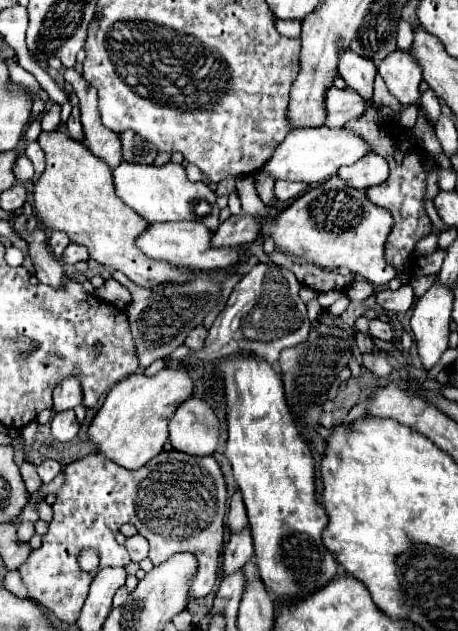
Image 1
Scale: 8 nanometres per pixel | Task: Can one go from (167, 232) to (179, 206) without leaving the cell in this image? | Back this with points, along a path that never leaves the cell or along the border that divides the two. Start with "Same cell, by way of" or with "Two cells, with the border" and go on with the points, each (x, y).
Two cells, with the border (148, 223), (180, 221), (200, 222), (202, 225), (206, 226), (206, 229), (212, 231)

